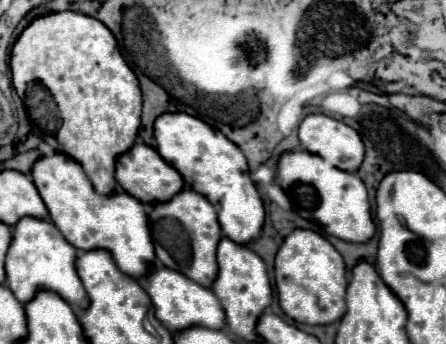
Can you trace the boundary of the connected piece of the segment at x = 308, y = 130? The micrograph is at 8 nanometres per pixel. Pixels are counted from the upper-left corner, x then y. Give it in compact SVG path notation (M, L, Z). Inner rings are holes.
M308 115L300 123L298 137L306 151L320 155L342 171L356 171L364 159L364 145L360 135L346 123L328 115Z

